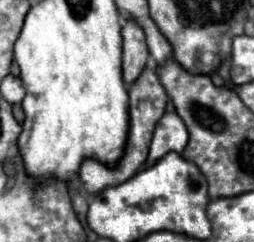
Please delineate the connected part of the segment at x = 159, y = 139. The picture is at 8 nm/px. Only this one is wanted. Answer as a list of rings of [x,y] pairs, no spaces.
[[[166,112],[156,124],[146,166],[152,166],[156,160],[160,160],[160,156],[168,152],[182,154],[186,144],[188,144],[188,130],[184,128],[184,122],[180,120],[180,116],[176,116],[176,112]]]

